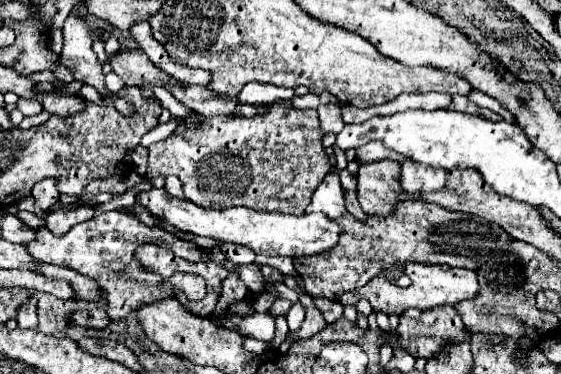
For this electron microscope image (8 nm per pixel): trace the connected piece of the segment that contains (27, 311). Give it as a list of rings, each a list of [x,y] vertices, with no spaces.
[[[31,296],[17,310],[19,328],[35,328],[37,326],[37,298]]]

